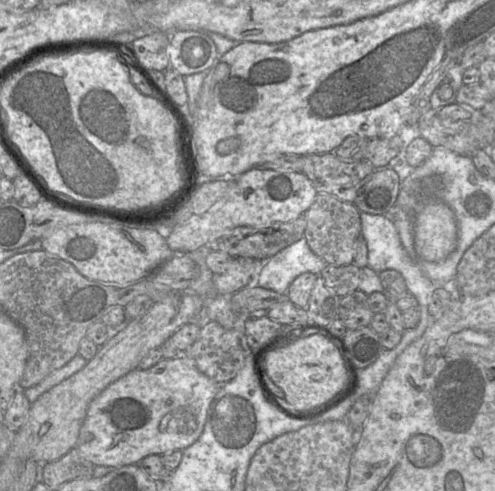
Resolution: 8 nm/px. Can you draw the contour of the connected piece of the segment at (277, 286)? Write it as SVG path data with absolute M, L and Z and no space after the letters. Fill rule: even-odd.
M302 237L265 261L256 283L279 294L286 294L297 276L304 272L320 275L326 265L327 262L315 254Z

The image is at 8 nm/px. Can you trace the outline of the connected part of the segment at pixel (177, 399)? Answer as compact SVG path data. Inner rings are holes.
M188 357L162 359L151 368L134 369L91 401L73 449L94 465L111 468L138 464L151 454L182 451L202 434L218 388Z

